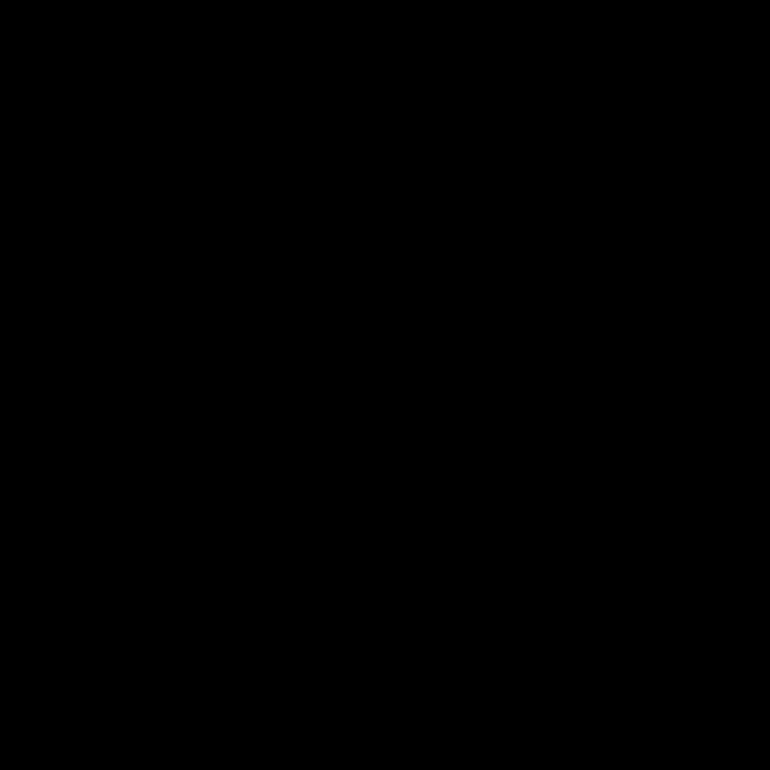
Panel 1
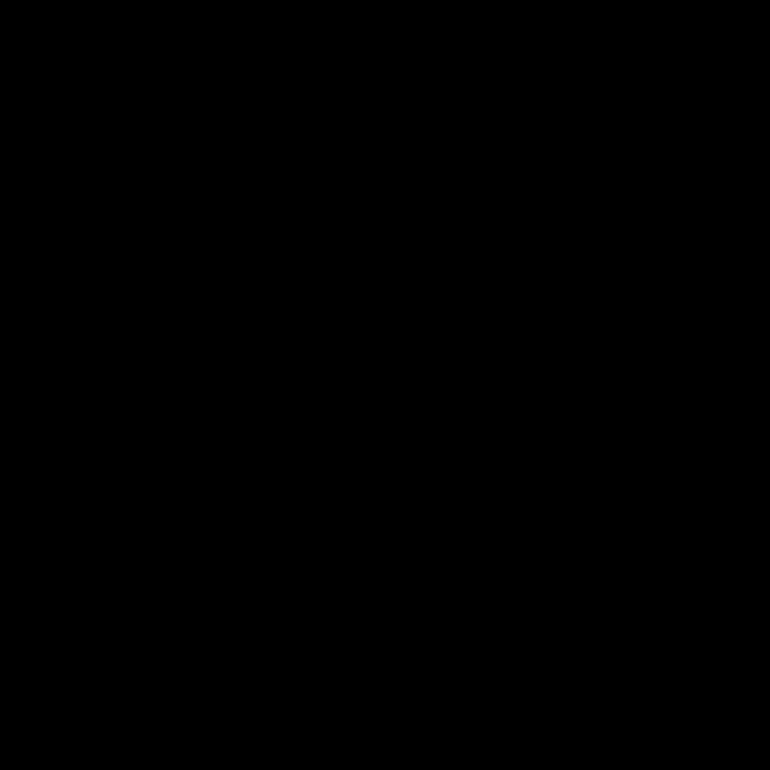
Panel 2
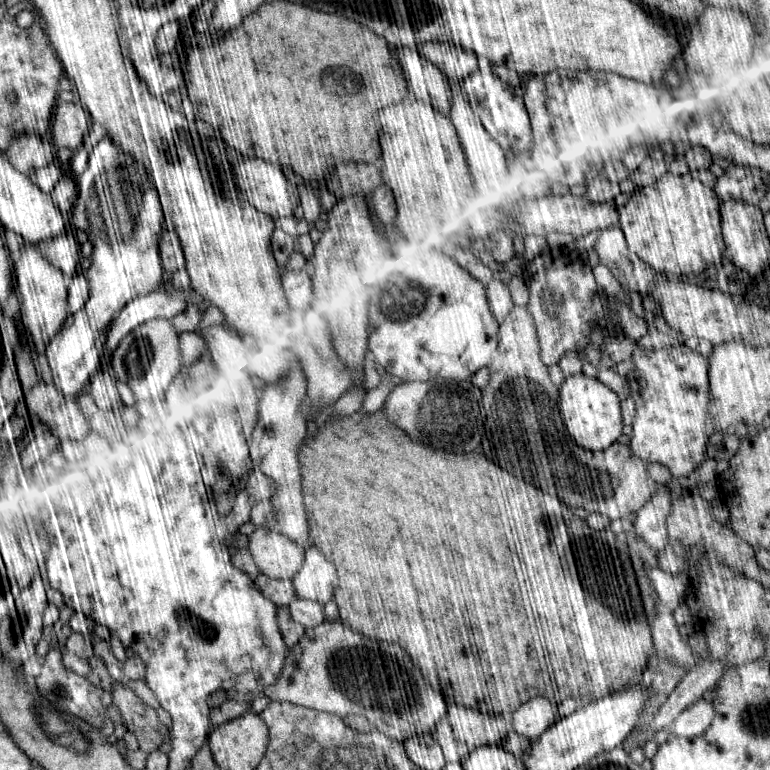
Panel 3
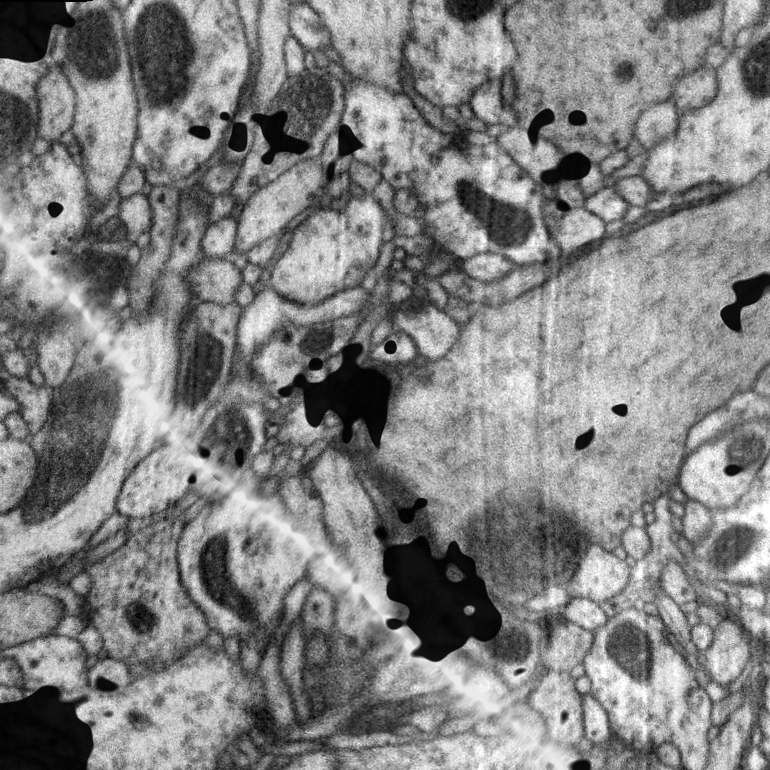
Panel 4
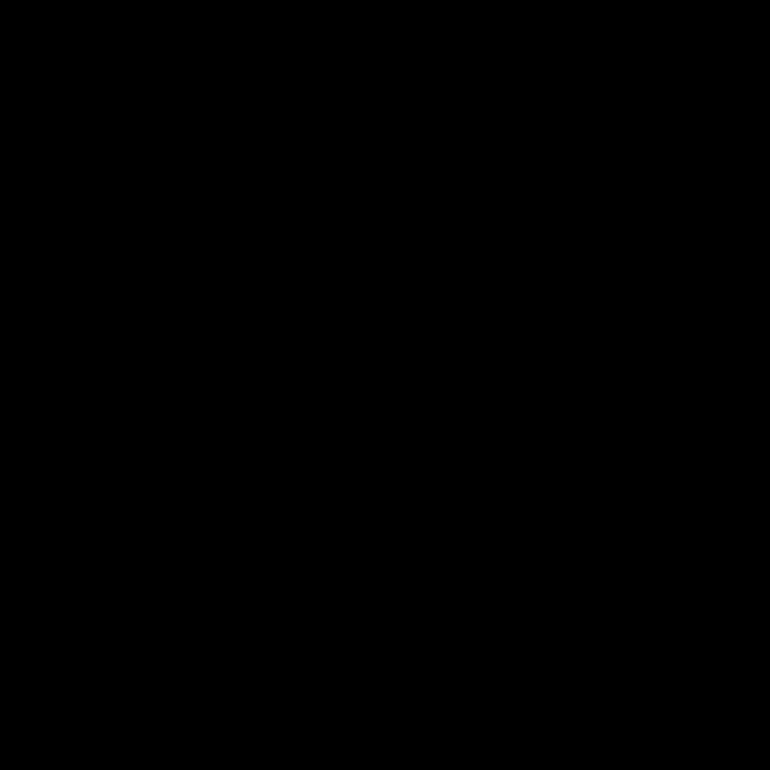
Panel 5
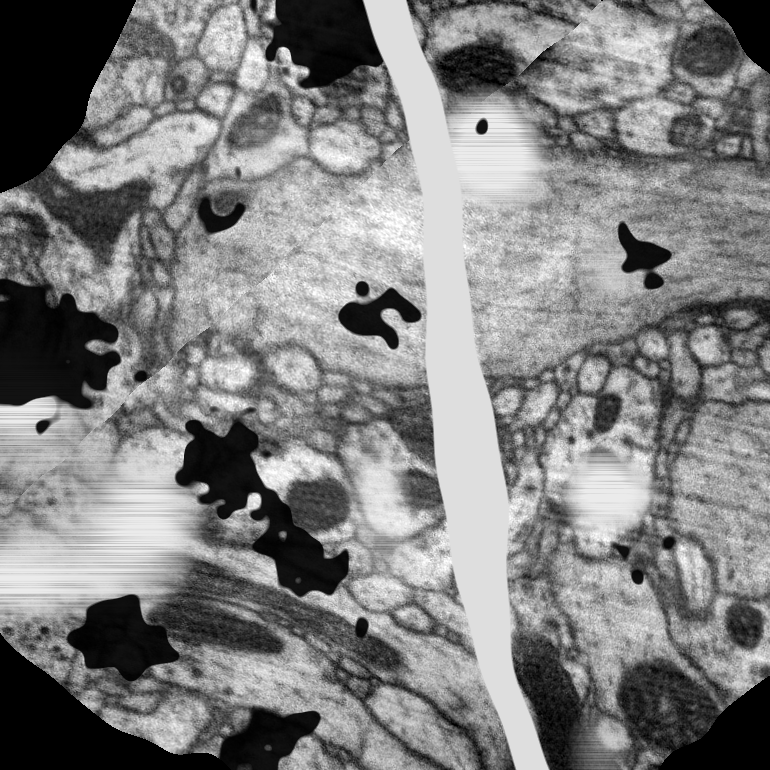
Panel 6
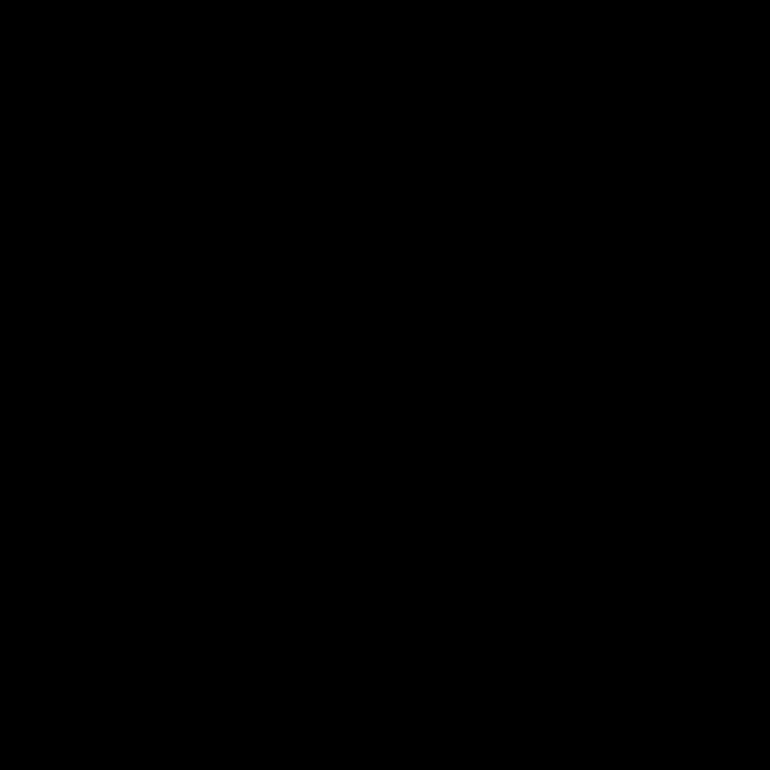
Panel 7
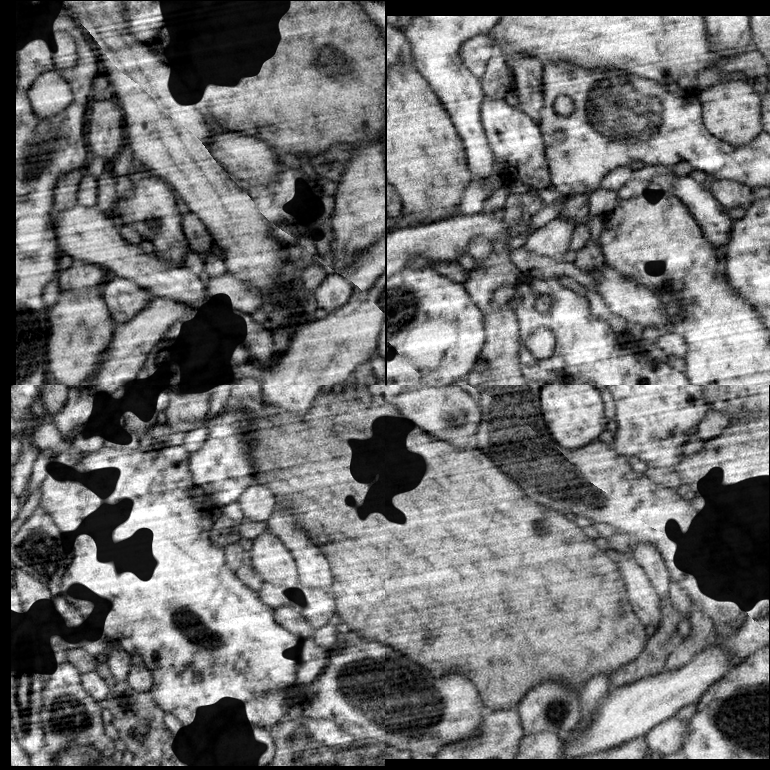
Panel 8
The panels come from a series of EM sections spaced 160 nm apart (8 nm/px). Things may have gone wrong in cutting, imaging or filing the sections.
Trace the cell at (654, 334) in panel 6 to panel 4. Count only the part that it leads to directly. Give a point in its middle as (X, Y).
(577, 229)

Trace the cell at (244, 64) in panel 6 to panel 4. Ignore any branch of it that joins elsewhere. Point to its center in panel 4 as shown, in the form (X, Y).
(595, 725)

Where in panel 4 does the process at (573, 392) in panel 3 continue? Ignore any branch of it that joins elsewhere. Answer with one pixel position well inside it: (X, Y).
(159, 480)

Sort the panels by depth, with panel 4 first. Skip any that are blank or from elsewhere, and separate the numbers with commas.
4, 6, 8, 3

